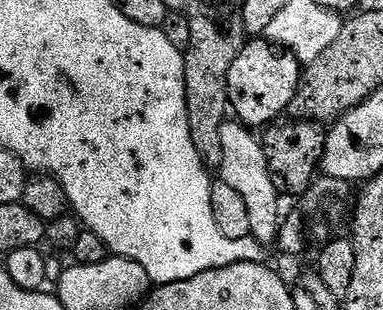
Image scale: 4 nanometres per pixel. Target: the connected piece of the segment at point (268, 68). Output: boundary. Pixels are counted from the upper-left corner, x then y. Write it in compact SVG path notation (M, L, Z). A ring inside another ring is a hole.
M249 41L235 57L229 74L229 105L236 122L250 129L265 129L294 106L303 83L303 67L297 58L268 41ZM278 118L278 119L277 119ZM273 119L273 120L272 120Z

